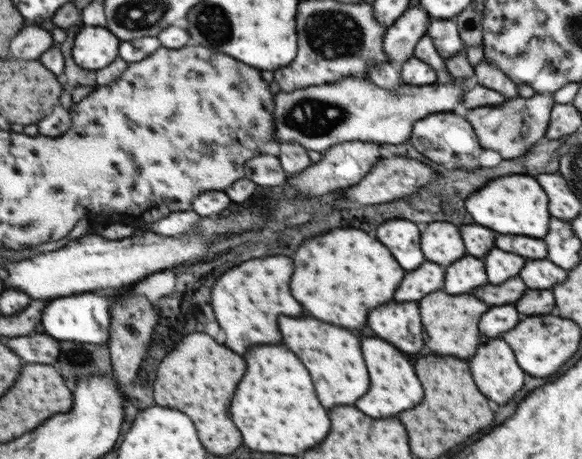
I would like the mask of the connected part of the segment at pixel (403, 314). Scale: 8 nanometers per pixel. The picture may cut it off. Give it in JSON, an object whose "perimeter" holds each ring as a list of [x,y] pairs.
{"perimeter":[[[391,302],[369,312],[369,328],[401,352],[415,354],[423,348],[423,328],[415,302]]]}

